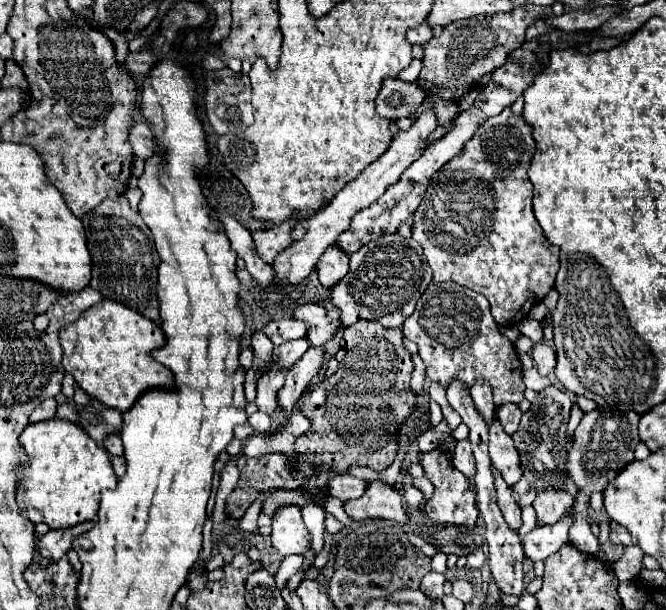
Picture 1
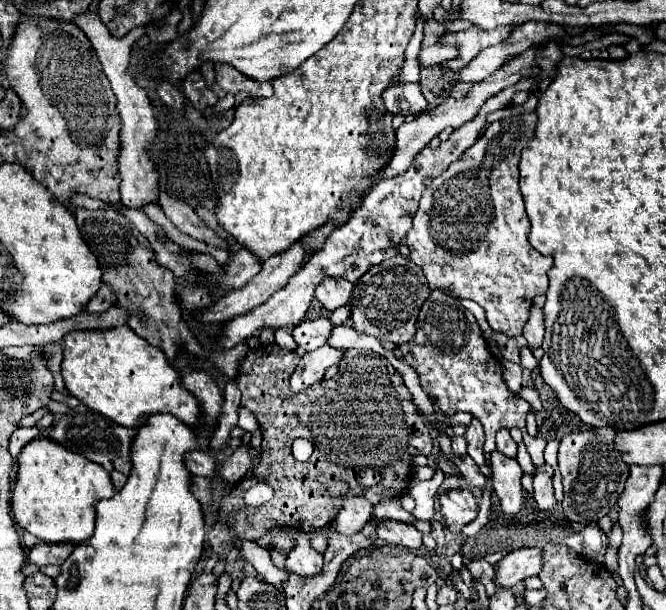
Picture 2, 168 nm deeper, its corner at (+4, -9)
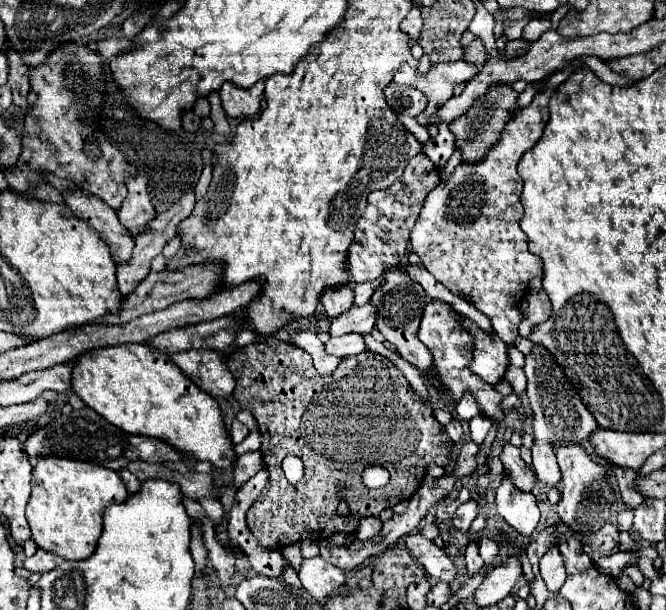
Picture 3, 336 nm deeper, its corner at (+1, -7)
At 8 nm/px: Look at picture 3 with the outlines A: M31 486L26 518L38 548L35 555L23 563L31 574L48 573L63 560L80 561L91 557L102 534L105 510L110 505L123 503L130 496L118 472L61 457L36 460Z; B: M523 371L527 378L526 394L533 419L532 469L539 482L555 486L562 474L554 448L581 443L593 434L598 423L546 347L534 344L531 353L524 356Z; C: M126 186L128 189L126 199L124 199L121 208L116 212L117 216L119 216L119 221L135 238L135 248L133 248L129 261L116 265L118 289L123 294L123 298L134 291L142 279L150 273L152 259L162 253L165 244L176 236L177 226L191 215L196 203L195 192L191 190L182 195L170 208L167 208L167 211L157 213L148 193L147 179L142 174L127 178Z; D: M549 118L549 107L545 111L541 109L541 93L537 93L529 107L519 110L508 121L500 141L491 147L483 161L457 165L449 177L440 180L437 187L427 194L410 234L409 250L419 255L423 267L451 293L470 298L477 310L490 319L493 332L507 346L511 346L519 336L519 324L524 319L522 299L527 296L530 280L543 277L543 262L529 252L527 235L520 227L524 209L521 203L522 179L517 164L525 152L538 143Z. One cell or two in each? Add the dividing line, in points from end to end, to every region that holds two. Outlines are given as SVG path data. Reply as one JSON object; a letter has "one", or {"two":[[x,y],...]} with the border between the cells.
{"A":{"two":[[38,548],[58,554],[64,559]]},"B":"one","C":{"two":[[158,213],[145,226],[136,238]]},"D":"one"}

